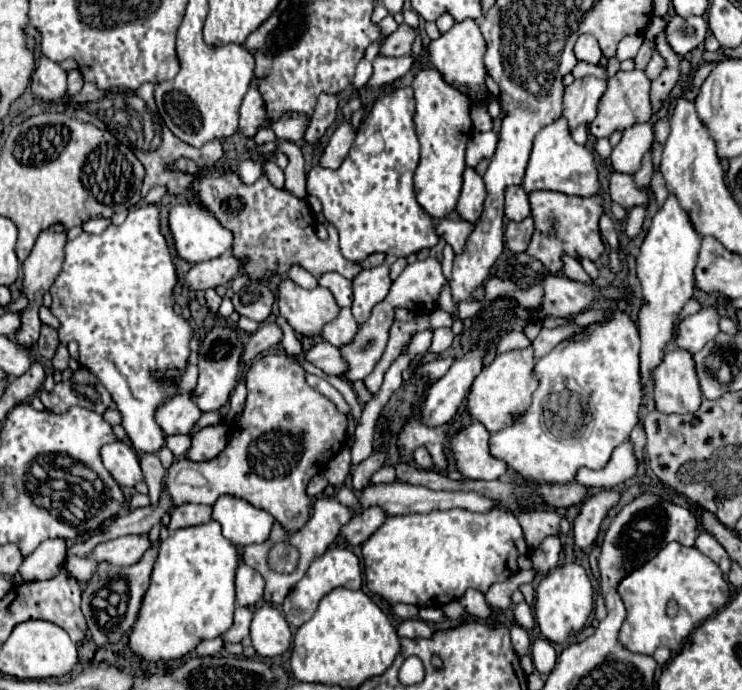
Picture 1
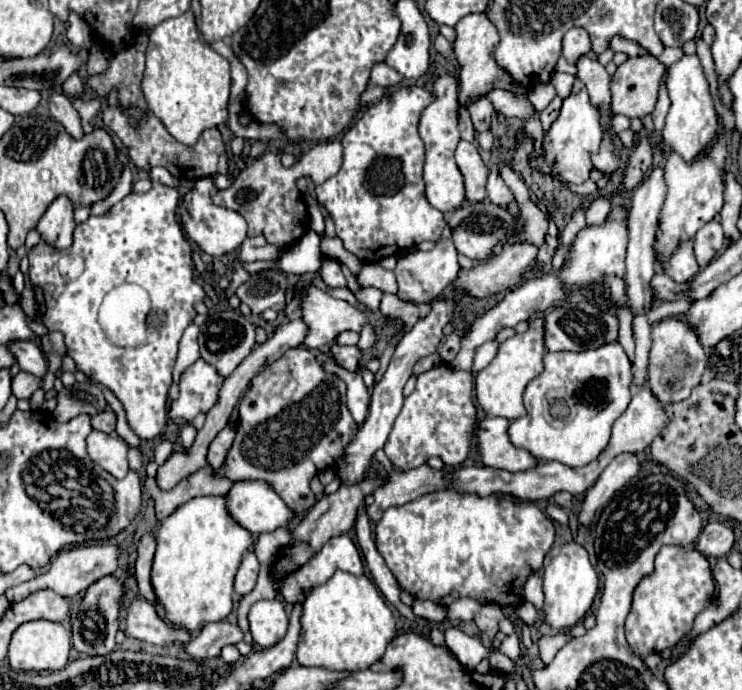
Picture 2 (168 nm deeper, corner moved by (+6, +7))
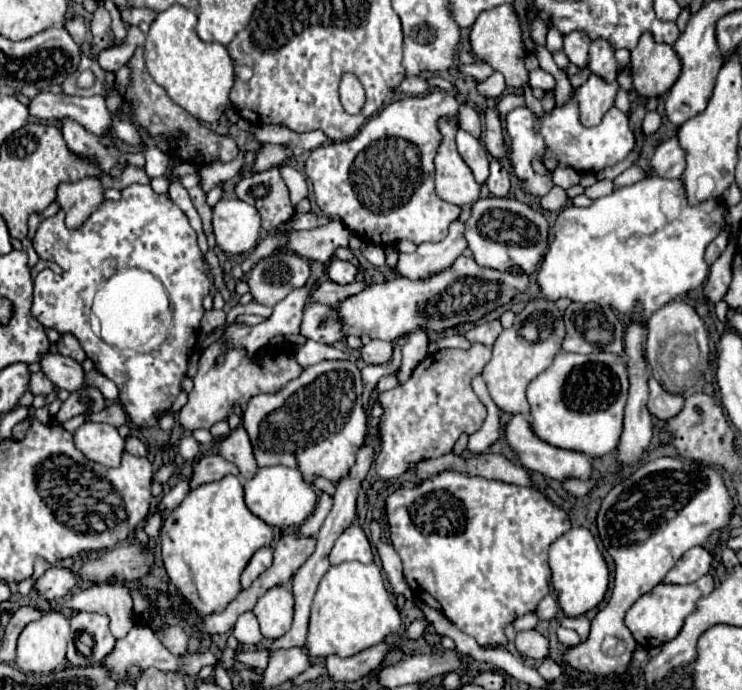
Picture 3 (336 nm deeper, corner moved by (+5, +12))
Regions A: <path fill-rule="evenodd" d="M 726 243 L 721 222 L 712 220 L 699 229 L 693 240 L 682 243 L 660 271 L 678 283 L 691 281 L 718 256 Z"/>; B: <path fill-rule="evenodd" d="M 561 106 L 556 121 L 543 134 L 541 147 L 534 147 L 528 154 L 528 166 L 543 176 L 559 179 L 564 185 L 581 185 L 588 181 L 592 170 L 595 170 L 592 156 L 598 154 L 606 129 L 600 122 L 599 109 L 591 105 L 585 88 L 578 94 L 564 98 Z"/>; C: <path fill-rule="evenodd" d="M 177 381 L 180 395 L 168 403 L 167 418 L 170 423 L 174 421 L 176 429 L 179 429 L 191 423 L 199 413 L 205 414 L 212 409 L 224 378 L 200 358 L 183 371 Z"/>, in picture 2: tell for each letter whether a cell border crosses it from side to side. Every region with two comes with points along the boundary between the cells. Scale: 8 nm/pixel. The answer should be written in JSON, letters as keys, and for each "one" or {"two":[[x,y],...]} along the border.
{"A":{"two":[[693,240],[692,252],[695,261],[701,268]]},"B":"one","C":"one"}

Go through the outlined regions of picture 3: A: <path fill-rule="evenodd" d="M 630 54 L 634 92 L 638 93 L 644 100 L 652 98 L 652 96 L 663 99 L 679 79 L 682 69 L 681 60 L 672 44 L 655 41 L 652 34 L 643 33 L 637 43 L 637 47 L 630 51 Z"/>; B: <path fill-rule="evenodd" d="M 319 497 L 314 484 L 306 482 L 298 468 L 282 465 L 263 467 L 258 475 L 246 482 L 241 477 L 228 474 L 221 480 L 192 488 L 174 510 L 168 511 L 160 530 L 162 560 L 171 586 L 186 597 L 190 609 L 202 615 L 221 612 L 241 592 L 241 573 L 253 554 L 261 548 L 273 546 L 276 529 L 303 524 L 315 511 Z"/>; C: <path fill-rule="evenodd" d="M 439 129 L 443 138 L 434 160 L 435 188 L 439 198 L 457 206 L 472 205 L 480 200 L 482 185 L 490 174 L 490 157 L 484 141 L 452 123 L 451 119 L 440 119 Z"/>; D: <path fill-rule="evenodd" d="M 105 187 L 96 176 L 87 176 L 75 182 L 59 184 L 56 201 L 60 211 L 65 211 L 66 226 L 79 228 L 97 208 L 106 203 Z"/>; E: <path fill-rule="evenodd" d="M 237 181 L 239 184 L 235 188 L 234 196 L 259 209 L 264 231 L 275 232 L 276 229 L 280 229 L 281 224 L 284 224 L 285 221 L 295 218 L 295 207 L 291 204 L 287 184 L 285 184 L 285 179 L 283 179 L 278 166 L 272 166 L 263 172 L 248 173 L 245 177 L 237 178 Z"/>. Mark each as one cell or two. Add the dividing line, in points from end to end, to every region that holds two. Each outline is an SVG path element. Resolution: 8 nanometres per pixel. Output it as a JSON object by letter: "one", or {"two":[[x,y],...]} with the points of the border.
{"A":"one","B":{"two":[[244,482],[244,503],[256,515],[276,528]]},"C":{"two":[[458,127],[454,136],[456,151],[470,169],[472,175],[482,184]]},"D":"one","E":"one"}

